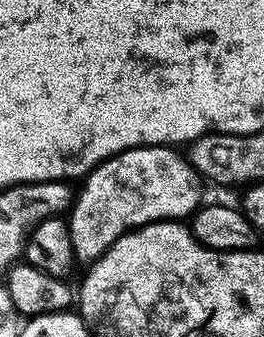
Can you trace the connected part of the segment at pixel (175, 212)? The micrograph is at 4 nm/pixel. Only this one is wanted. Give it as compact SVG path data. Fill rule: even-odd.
M138 145L135 149L126 149L124 153L102 161L97 168L82 178L83 186L77 189L77 196L69 210L71 242L76 262L96 261L128 229L138 229L154 221L179 221L194 214L204 200L205 182L191 162L178 148L169 145Z

